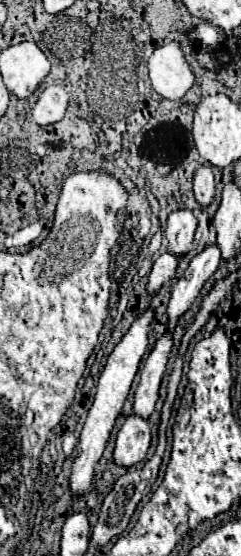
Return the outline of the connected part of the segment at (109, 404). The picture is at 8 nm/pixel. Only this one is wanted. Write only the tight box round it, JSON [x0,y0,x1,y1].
[70,309,154,495]

